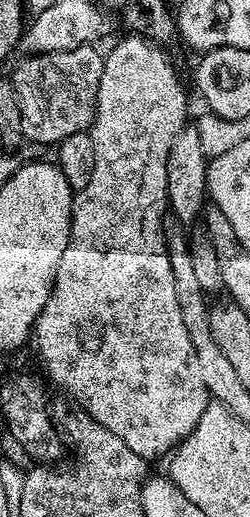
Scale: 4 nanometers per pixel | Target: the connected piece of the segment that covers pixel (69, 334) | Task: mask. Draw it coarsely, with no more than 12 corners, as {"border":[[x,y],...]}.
{"border":[[104,56],[35,343],[131,453],[211,402],[165,244],[185,87]]}

